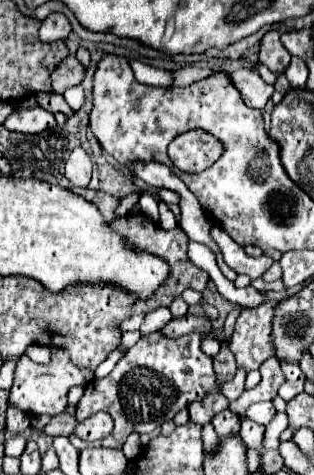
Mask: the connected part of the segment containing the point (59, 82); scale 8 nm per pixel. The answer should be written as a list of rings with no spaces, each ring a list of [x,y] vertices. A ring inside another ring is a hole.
[[[70,54],[70,56],[66,56],[66,60],[62,60],[56,66],[56,70],[50,74],[50,78],[52,78],[52,90],[62,94],[66,88],[76,86],[76,84],[82,82],[82,78],[84,78],[84,66],[80,64],[80,68],[78,68],[76,56]]]

